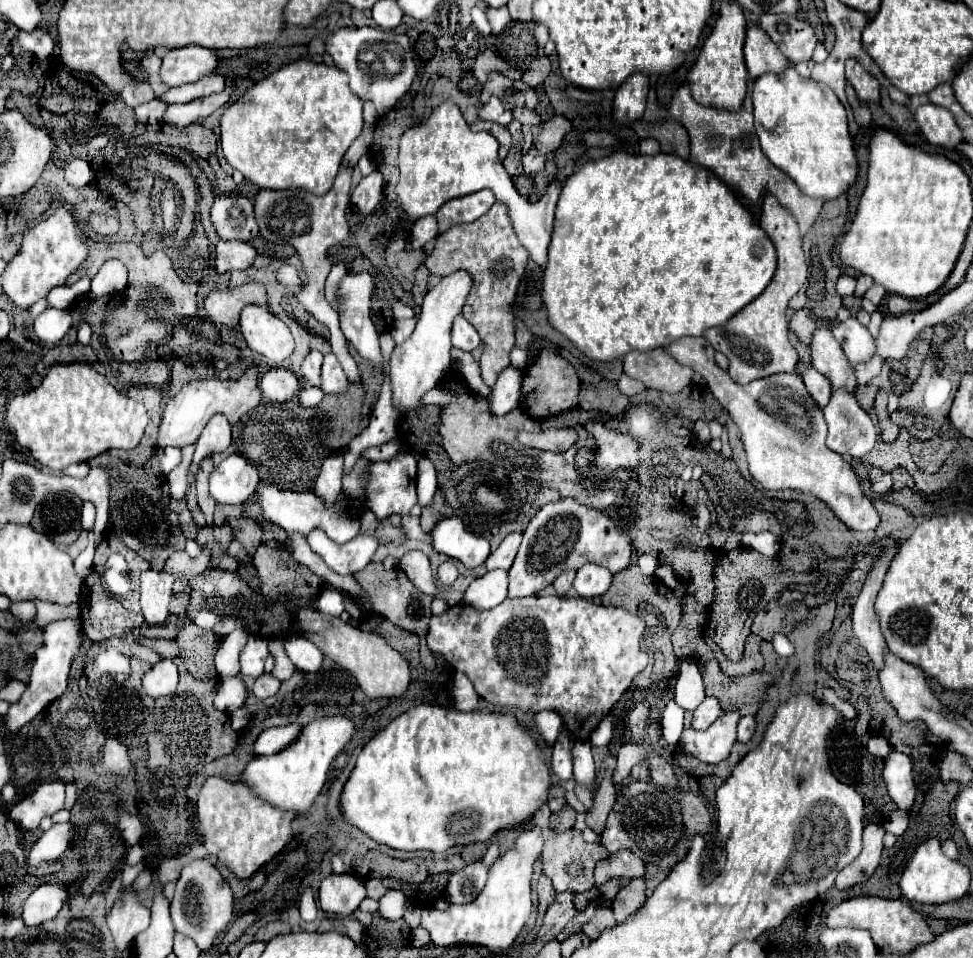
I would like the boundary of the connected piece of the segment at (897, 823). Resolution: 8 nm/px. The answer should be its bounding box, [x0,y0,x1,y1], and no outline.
[883,810,909,837]

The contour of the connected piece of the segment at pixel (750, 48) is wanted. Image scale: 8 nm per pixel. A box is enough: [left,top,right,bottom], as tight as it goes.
[744,25,792,79]

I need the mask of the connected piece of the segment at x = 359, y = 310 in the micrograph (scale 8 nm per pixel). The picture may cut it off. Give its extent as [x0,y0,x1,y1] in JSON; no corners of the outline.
[336,273,382,369]

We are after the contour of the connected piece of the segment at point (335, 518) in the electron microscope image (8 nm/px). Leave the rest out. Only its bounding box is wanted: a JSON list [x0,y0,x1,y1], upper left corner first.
[256,481,362,543]

